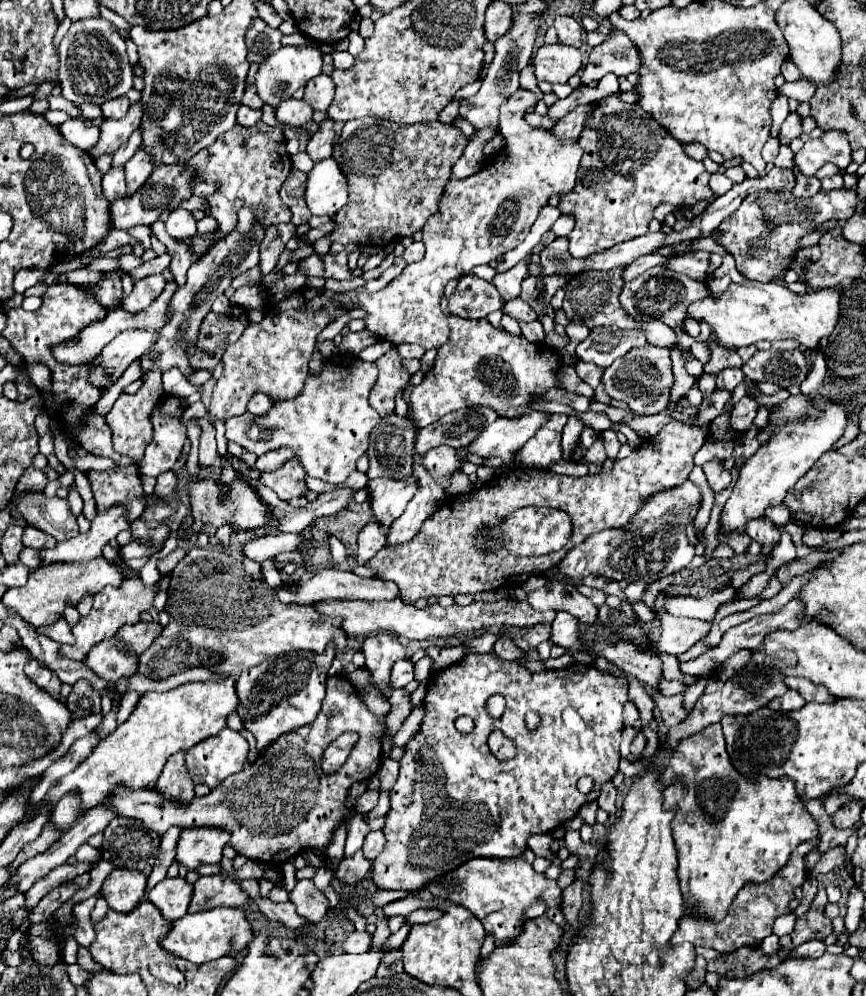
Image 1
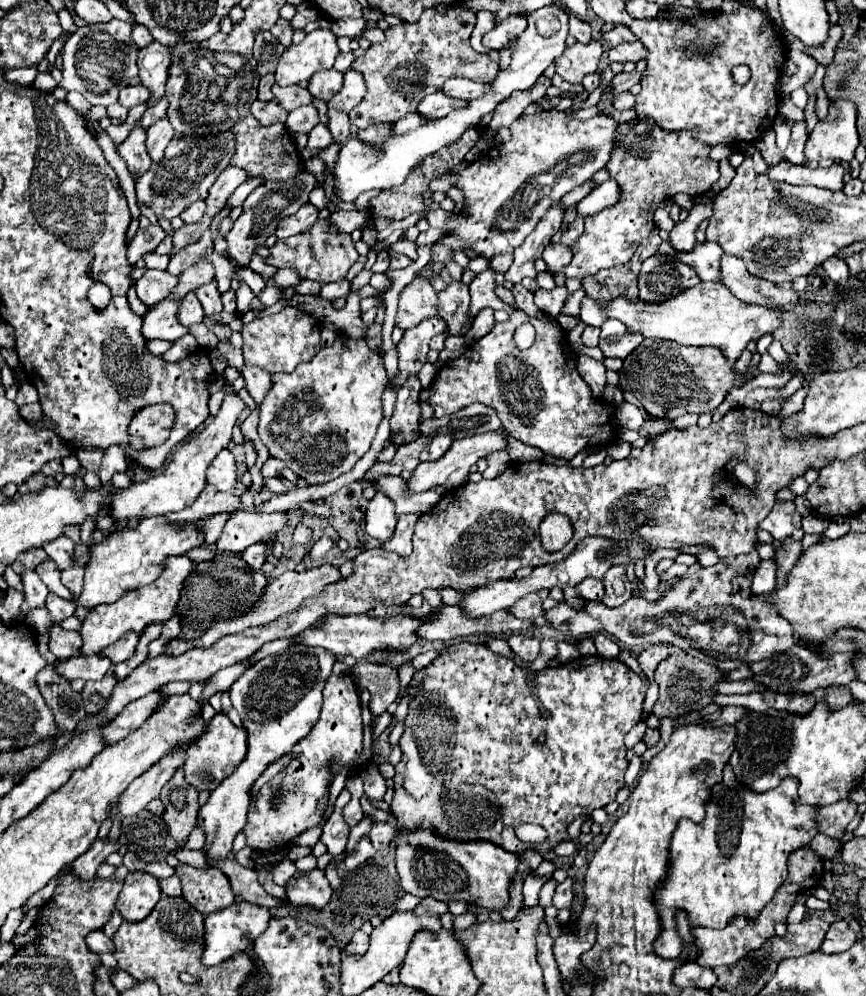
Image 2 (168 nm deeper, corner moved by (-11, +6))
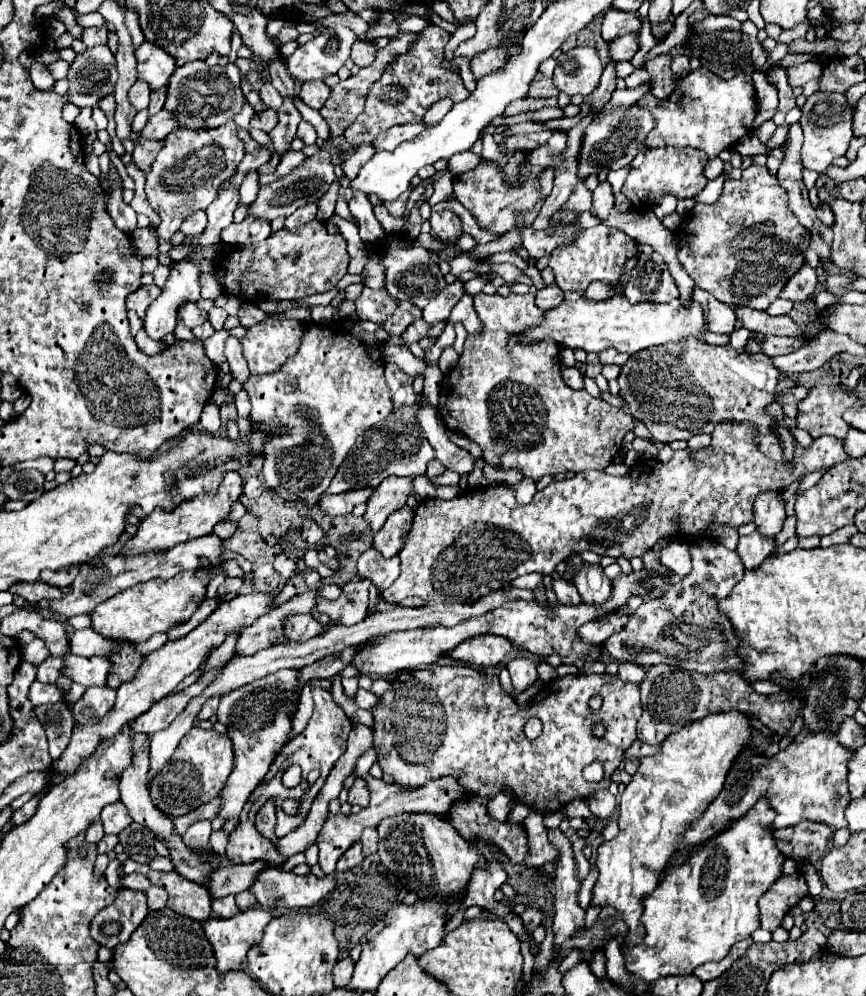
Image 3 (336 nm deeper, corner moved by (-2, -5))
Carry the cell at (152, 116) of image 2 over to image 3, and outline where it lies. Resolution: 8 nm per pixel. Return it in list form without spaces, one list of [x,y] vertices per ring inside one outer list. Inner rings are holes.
[[[162,87],[158,91],[152,91],[152,99],[150,99],[150,105],[148,105],[150,115],[156,115],[158,111],[162,111],[164,101],[166,101],[166,87]]]

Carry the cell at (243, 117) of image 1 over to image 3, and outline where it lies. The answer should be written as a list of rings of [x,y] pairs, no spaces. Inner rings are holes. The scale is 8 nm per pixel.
[[[266,109],[262,113],[254,113],[250,119],[250,127],[252,129],[262,129],[266,133],[270,133],[278,123],[278,113],[274,109]]]

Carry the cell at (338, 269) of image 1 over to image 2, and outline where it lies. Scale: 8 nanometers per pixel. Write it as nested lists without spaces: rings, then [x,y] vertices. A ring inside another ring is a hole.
[[[323,218],[297,236],[277,240],[277,244],[271,248],[269,258],[263,258],[263,262],[275,268],[293,268],[303,280],[317,280],[321,284],[329,284],[345,278],[347,270],[357,262],[357,258],[359,254],[351,242],[351,234],[339,232],[329,218]]]

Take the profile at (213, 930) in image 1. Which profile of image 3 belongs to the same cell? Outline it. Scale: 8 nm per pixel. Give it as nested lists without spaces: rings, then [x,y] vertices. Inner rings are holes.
[[[248,909],[230,919],[212,917],[204,921],[202,929],[208,943],[214,947],[216,969],[220,973],[240,969],[248,949],[262,939],[262,931],[270,919],[272,915],[264,909]]]

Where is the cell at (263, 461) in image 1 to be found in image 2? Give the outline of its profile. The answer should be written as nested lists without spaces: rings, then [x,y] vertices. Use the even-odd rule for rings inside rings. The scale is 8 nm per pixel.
[[[269,458],[269,460],[263,464],[261,474],[263,474],[263,478],[273,478],[273,476],[277,476],[277,474],[279,474],[279,470],[283,470],[283,468],[285,468],[285,464],[283,464],[281,460]]]

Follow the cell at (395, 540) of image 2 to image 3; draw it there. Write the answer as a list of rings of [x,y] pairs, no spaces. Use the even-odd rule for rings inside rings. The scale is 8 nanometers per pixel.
[[[370,547],[358,559],[358,573],[368,577],[378,589],[388,589],[400,575],[400,557],[394,555],[390,559],[382,559],[382,555]]]

